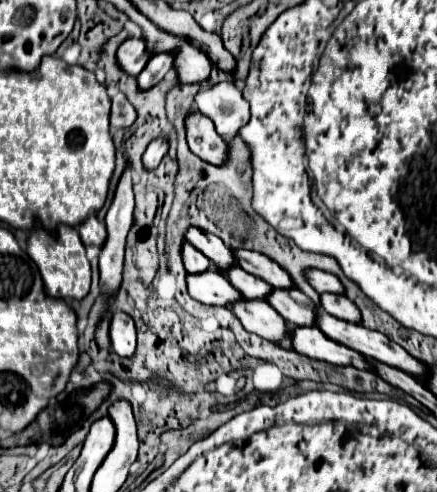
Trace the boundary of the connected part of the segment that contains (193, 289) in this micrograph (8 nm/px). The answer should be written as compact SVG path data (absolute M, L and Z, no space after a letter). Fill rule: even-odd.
M203 272L201 276L187 276L187 288L189 294L203 302L203 304L217 304L217 306L231 306L239 300L243 300L243 294L231 286L231 282L221 276L219 272Z

